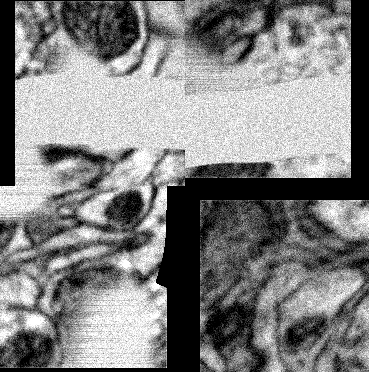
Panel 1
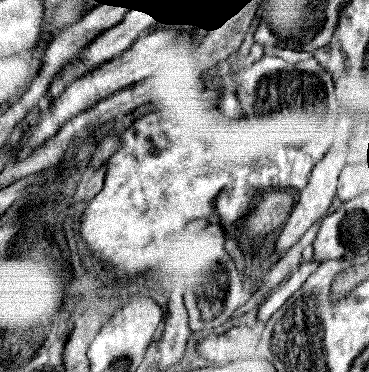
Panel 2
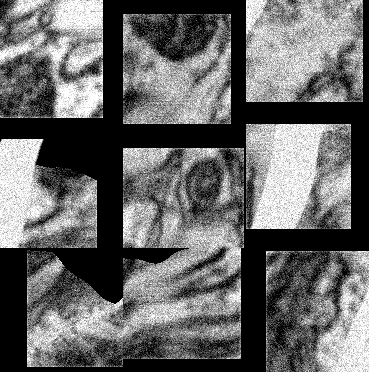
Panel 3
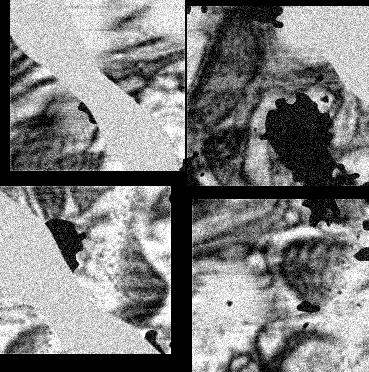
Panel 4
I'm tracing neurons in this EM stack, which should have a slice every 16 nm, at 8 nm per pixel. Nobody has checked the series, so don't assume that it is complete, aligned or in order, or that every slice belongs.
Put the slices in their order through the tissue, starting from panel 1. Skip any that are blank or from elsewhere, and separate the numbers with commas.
1, 4, 2, 3

